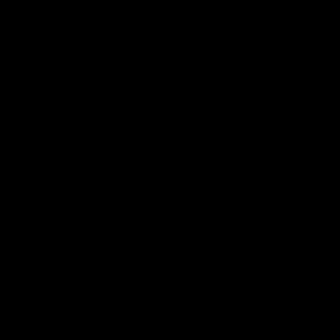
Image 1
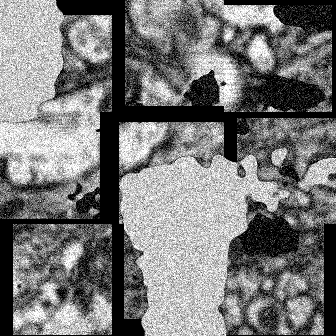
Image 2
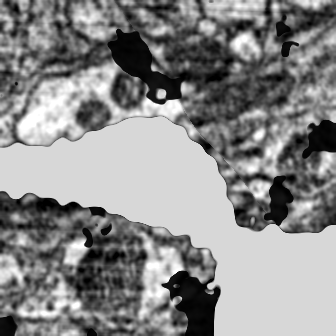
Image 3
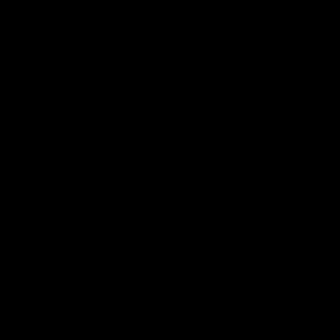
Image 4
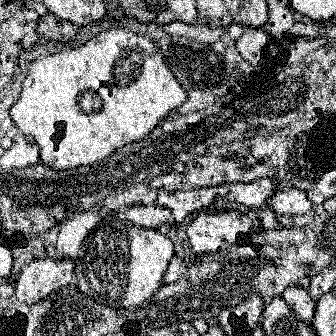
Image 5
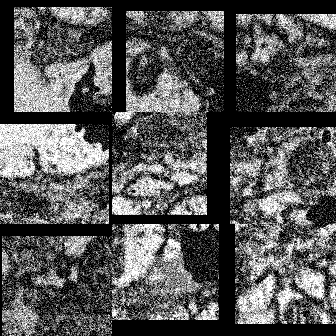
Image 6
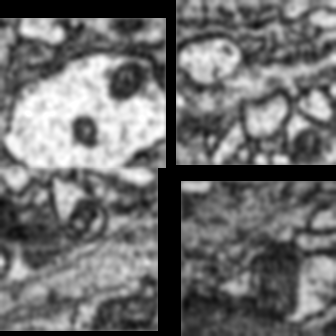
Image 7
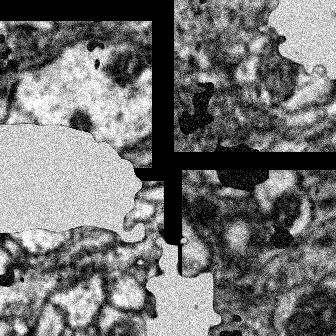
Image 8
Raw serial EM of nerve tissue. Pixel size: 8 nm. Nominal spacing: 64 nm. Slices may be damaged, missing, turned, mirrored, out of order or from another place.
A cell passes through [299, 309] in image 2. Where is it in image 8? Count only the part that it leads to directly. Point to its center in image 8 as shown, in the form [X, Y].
[127, 294]

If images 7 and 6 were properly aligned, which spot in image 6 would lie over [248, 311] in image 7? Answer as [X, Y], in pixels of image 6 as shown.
[78, 298]

